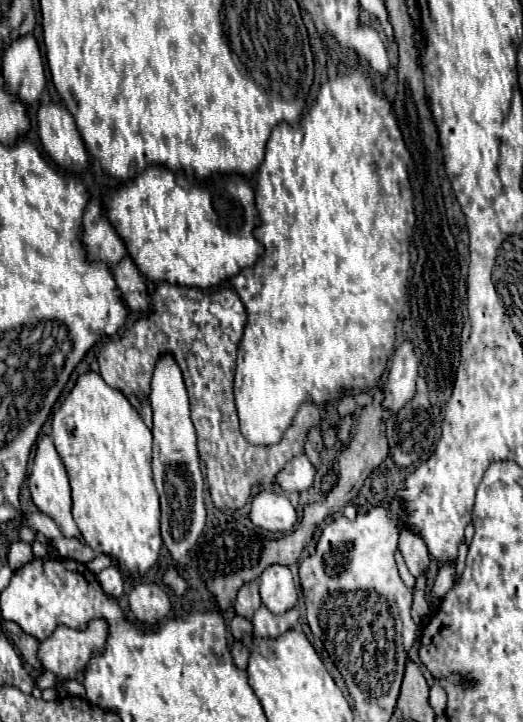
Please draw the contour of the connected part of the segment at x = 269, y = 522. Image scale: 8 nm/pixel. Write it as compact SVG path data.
M261 491L255 495L249 513L253 525L267 531L291 531L297 523L297 511L285 495L275 491Z

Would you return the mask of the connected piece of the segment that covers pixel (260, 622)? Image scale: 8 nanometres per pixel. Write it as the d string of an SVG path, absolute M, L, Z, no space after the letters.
M259 607L253 615L253 637L257 639L275 639L279 635L283 635L285 631L289 631L294 626L295 621L299 618L298 610L292 608L283 615L273 615L267 611L267 607Z

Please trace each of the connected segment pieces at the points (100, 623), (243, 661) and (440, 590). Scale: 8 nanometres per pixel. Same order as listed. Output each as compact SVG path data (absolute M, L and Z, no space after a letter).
M95 619L93 623L89 623L87 631L75 631L75 629L69 629L69 627L57 627L45 641L39 643L37 659L41 661L45 671L55 675L55 691L59 693L59 697L67 695L65 681L75 679L77 673L81 673L83 667L87 667L91 655L99 653L103 649L105 635L107 635L107 623L103 619Z
M237 641L231 649L233 653L233 661L239 669L247 669L247 663L249 663L249 657L251 657L251 649L243 643L243 641Z
M455 565L439 569L439 575L437 575L435 587L433 587L433 593L435 593L439 599L443 599L443 597L451 591L451 587L453 587L453 575L455 575Z

